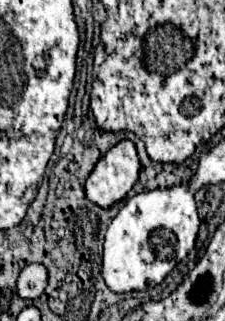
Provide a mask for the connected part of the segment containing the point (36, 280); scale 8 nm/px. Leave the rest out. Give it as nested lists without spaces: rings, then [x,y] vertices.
[[[29,264],[17,278],[17,294],[23,300],[35,300],[47,286],[47,268],[41,264]]]

